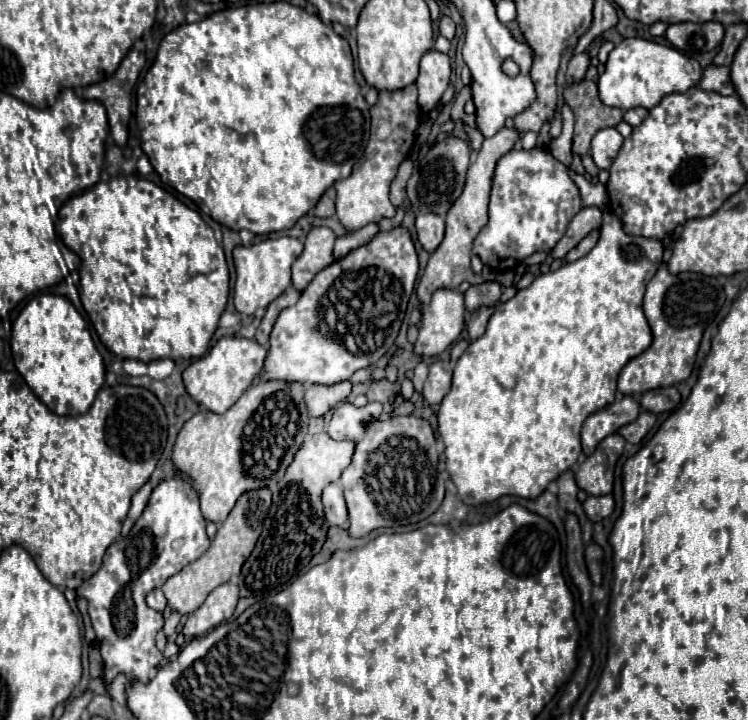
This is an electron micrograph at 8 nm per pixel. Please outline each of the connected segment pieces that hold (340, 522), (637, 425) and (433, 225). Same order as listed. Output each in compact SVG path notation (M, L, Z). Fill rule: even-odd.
M337 481L323 489L323 507L325 507L325 519L329 525L347 527L347 507L343 499L343 489Z
M643 411L631 425L623 425L623 429L619 429L619 435L623 435L629 443L641 443L641 439L651 431L653 425L655 425L655 415Z
M427 213L427 215L417 215L417 237L419 243L425 247L425 251L433 253L441 241L443 241L443 233L445 233L445 221L443 217L435 215L435 213Z

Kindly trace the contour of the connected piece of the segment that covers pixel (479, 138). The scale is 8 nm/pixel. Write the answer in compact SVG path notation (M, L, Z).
M464 124L464 130L468 135L468 139L471 140L471 155L472 158L476 157L477 153L479 153L479 149L481 149L481 145L484 141L483 135L480 133L478 129L471 128L467 124Z

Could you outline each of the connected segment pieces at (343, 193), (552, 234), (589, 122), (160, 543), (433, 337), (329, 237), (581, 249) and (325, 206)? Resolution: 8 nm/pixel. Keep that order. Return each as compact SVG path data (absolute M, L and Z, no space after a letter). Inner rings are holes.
M415 83L397 89L397 91L379 91L377 103L371 107L371 139L365 149L363 161L355 165L347 179L335 181L337 189L337 217L345 229L355 231L365 227L367 223L379 223L383 217L393 217L395 207L389 201L389 185L397 173L397 167L403 159L407 159L411 145L415 141L415 131L419 127L421 109L417 105L417 89ZM385 119L391 125L391 135L385 141L375 137L377 123Z
M533 147L531 151L523 149L513 149L507 151L495 167L493 173L493 183L491 183L491 195L489 195L489 223L479 231L475 243L473 243L473 253L481 257L481 261L495 271L503 269L513 269L519 265L523 259L537 251L549 253L555 243L563 237L569 221L579 213L581 209L581 195L575 185L575 181L569 177L567 167L557 161L549 151Z
M583 79L573 85L565 85L563 91L565 103L575 113L575 135L573 135L573 151L577 155L587 155L591 137L605 127L617 127L623 119L623 111L615 107L607 107L601 103L597 95L597 83L591 79Z
M175 471L153 489L125 545L111 545L103 557L101 569L77 589L77 595L89 601L89 617L97 633L105 681L111 681L117 673L125 673L129 679L143 683L149 679L149 671L163 659L161 651L155 647L155 637L165 619L161 611L145 607L145 595L201 557L209 543L205 519L199 509L199 493L193 489L189 477ZM131 599L135 609L131 609Z
M437 289L429 307L423 311L415 353L433 357L443 353L463 331L465 305L463 293L455 289Z
M313 227L307 233L305 249L293 263L293 285L297 289L305 289L307 283L321 269L325 269L335 261L333 243L335 243L335 233L329 227Z
M595 229L595 231L591 231L575 249L571 249L569 253L567 253L567 257L565 257L565 261L575 261L575 259L579 259L579 257L585 257L593 247L595 247L595 243L597 243L597 239L599 239L599 229Z
M329 187L321 195L319 203L315 205L315 215L317 217L333 217L335 215L335 189L333 187Z

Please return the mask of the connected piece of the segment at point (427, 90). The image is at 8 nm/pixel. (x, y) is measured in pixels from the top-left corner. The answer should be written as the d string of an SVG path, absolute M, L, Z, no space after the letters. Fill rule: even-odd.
M429 49L421 57L417 89L419 89L419 105L423 107L423 111L431 111L439 103L441 95L445 93L445 89L450 83L450 77L449 55Z

